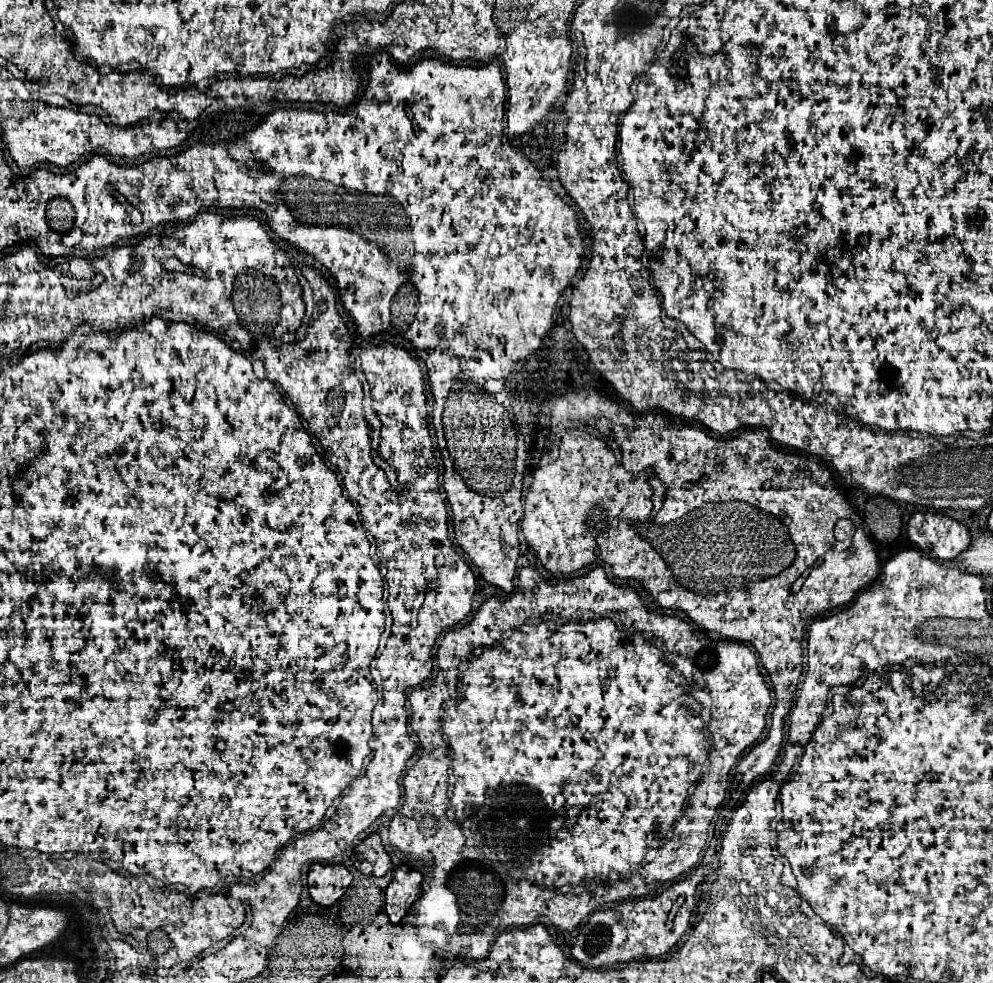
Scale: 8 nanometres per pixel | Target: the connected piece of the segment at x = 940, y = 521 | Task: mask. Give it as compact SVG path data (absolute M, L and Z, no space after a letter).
M914 514L908 522L908 536L924 554L938 560L952 560L970 544L970 530L944 514Z

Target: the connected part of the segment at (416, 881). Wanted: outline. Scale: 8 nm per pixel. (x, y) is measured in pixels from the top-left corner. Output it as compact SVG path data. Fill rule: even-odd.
M400 866L394 872L392 882L386 890L386 912L392 924L398 924L414 900L420 896L422 874L410 866Z

